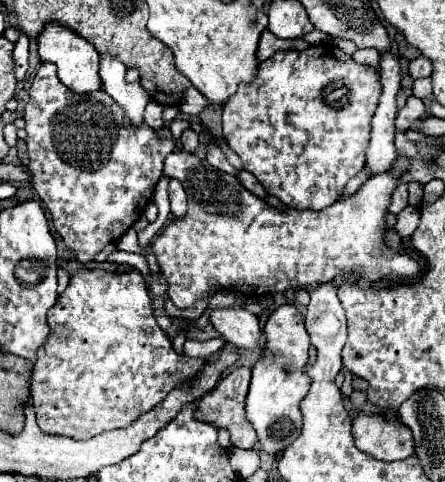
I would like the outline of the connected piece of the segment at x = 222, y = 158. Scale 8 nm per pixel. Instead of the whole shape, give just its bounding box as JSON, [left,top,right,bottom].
[206,140,238,176]

